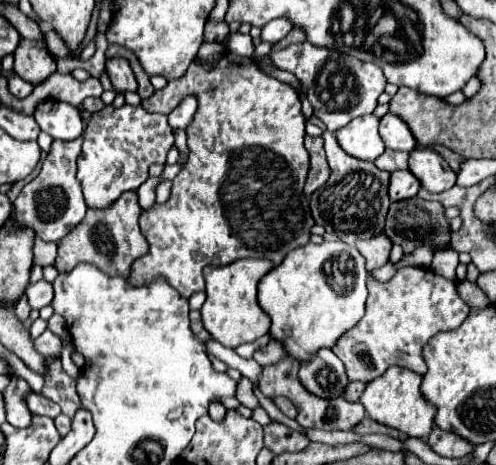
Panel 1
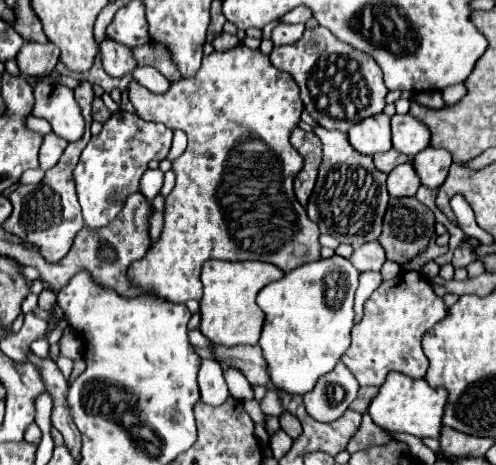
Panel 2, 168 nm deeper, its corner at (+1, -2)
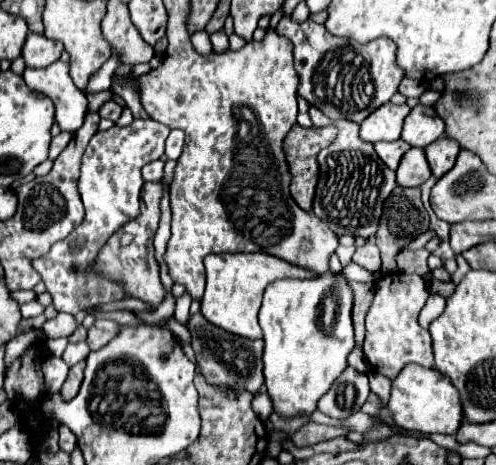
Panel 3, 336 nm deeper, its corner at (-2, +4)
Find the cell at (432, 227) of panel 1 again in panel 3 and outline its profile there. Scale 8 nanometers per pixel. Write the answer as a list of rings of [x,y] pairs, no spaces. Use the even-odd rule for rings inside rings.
[[[397,186],[391,196],[385,200],[383,206],[383,216],[379,222],[379,230],[377,230],[377,246],[381,250],[381,258],[383,258],[383,268],[381,272],[393,272],[393,268],[397,268],[397,254],[403,250],[403,246],[407,246],[411,240],[415,240],[419,234],[429,230],[429,214],[421,202],[421,192],[419,188],[401,188]]]

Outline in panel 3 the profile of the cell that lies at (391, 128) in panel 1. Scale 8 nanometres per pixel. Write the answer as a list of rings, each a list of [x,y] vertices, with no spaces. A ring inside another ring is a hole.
[[[417,104],[405,118],[403,122],[403,132],[401,138],[409,144],[409,146],[417,146],[417,148],[425,148],[427,144],[431,144],[433,140],[437,140],[439,136],[443,136],[445,132],[445,124],[443,120],[435,114],[433,106],[431,112],[427,106]]]

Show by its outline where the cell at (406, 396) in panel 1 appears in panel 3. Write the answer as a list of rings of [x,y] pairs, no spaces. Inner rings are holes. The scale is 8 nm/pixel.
[[[407,364],[407,368],[403,368],[403,372],[399,372],[399,376],[393,380],[387,410],[391,412],[391,418],[397,426],[431,434],[455,434],[463,420],[459,392],[451,384],[451,380],[447,376],[441,376],[441,372],[437,372],[435,368],[423,368],[419,364]]]

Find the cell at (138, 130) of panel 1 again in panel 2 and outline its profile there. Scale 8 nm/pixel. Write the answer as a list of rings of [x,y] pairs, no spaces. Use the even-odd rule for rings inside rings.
[[[114,114],[98,136],[92,136],[74,168],[76,194],[82,206],[84,224],[98,230],[112,222],[124,208],[130,194],[138,192],[138,182],[148,170],[150,160],[164,160],[172,146],[172,130],[164,124],[146,122],[138,114]]]

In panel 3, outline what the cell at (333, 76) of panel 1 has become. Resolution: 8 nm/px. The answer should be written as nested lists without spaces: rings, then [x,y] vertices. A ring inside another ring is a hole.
[[[283,16],[277,30],[293,44],[295,70],[299,74],[299,96],[319,108],[327,118],[361,124],[397,92],[403,70],[395,64],[395,44],[389,38],[359,44],[349,38],[333,36],[323,24],[315,24],[311,20],[297,24],[291,16]]]

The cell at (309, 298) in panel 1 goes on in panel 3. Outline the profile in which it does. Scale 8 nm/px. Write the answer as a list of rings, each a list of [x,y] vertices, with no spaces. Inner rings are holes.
[[[325,272],[307,280],[275,280],[265,288],[263,306],[259,310],[259,326],[265,340],[265,386],[273,400],[273,410],[281,416],[311,414],[317,400],[329,390],[333,380],[347,368],[347,354],[351,352],[353,340],[353,290],[343,272]]]

